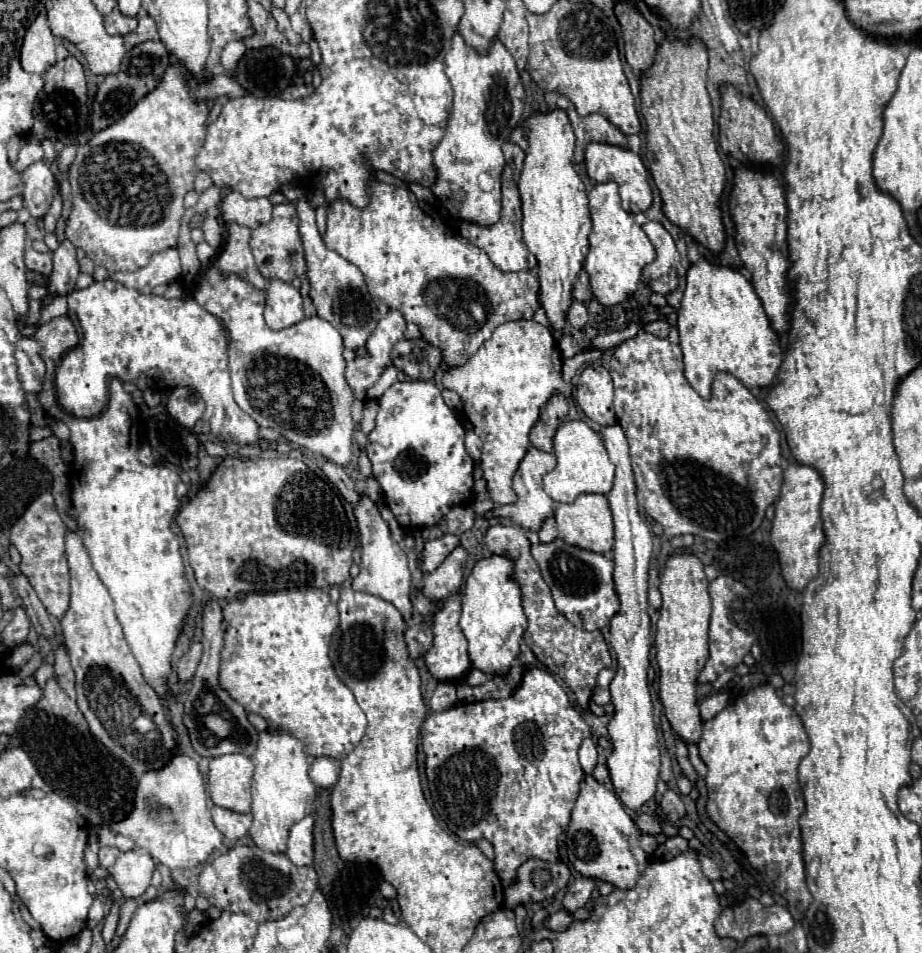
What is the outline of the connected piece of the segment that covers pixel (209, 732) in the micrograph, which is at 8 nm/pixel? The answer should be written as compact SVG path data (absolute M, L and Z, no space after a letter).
M215 600L205 602L203 606L203 656L193 676L193 686L185 700L183 710L183 724L189 732L191 746L199 756L215 758L223 754L245 754L253 756L257 748L257 736L259 732L249 724L247 712L241 704L237 704L221 686L219 686L219 654L223 648L223 614L221 606Z

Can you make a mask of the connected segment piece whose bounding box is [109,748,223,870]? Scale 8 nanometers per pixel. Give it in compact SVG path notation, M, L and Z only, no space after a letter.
M179 748L165 768L145 772L139 778L135 810L123 822L109 828L131 838L141 850L171 870L199 866L223 846L223 834L215 828L207 810L207 794L199 766Z

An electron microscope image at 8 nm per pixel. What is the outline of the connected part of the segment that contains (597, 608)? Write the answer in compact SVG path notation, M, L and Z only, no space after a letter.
M555 538L549 544L533 544L531 546L531 554L539 564L541 576L547 582L547 586L553 592L553 600L557 610L577 628L581 630L601 630L609 624L611 616L619 610L619 598L615 594L615 586L613 586L613 560L607 560L603 554L595 554L595 552L587 552L581 550L577 546L571 546L567 542L563 542L561 538Z

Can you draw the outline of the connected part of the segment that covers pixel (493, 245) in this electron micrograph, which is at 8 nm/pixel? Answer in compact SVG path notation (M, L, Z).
M505 142L503 144L503 154L505 154L505 168L503 168L503 176L501 176L501 188L503 188L503 210L501 210L501 220L493 226L477 226L471 222L461 222L459 224L459 234L465 236L471 244L477 244L481 250L487 252L487 256L491 258L491 262L501 268L503 272L519 272L529 270L529 250L523 242L521 236L521 198L519 198L519 190L517 190L517 180L523 168L523 160L525 160L525 152L513 144L513 142Z

